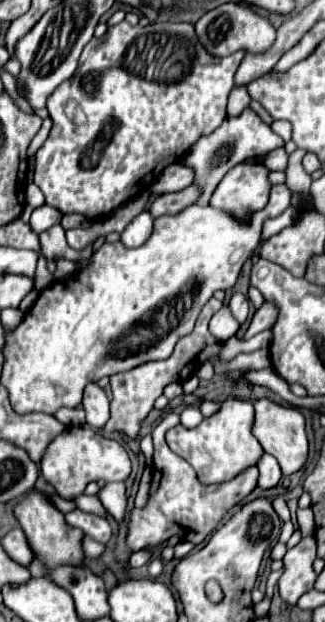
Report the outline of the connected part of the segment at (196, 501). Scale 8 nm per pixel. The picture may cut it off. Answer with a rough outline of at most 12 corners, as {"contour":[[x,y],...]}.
{"contour":[[179,424],[153,430],[153,492],[131,512],[131,552],[175,534],[205,542],[227,510],[257,486],[257,466],[201,484],[165,446]]}

